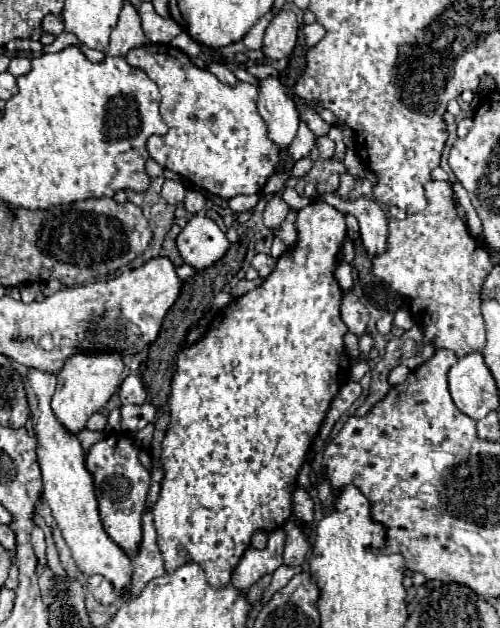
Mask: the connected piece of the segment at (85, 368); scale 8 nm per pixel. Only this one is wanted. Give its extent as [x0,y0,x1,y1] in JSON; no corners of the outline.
[52,351,124,433]

